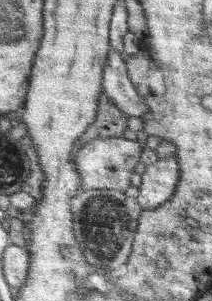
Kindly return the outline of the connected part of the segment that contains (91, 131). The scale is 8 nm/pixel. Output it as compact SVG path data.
M106 97L100 99L100 111L97 112L97 119L73 144L72 155L75 157L76 152L83 144L93 141L94 139L107 139L111 137L119 137L127 130L127 119L129 115L123 113L117 106Z

